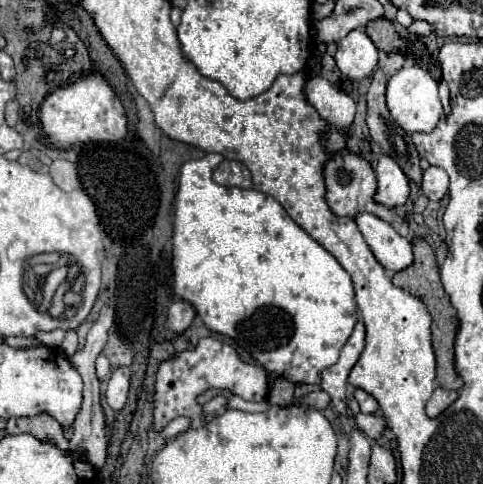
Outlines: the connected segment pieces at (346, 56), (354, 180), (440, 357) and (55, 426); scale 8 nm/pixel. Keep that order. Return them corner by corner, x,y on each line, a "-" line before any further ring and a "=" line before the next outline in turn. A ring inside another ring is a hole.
355,29
337,43
335,63
349,79
363,79
371,75
377,65
377,49
363,29
=
343,149
339,153
335,153
327,165
325,165
325,183
327,183
327,199
329,199
329,207
335,215
347,215
347,217
353,217
361,211
367,211
367,213
373,213
377,215
379,219
387,221
397,233
401,235
407,235
409,233
409,225
403,217
399,217
395,213
395,209
391,207
385,207
381,203
375,201
375,193
377,193
377,179
375,179
375,173
371,169
371,165
361,159
359,155
353,155
351,151
=
415,239
413,241
413,253
415,253
413,265
403,269
403,271
399,271
399,273
395,273
393,275
393,283
397,287
403,287
405,291
409,291
411,295
419,297
427,305
427,309
429,309
429,313
433,317
433,327
431,329
433,329
433,349
435,349
435,355
437,355
437,383
443,389
459,391
463,387
463,379
455,371
455,353
453,353
455,337
457,337
457,329
459,329
459,317
457,317
457,311
451,307
449,295
445,293
445,289
441,285
435,253
429,247
429,243
425,239
=
41,413
37,417
11,417
7,421
7,435
21,435
21,433
29,433
35,439
41,439
45,443
53,443
55,447
59,447
61,451
69,449
69,441
61,429
61,425
49,417
47,413

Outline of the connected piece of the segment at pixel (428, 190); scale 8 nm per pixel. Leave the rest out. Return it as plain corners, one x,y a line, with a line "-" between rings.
429,167
423,173
423,181
421,181
421,191
425,197
429,199
443,199
447,195
449,189
449,177
441,167

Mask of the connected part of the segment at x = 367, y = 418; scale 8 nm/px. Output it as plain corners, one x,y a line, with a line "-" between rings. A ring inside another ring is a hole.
355,415
355,421
357,421
357,427
369,437
369,439
379,439
383,435
383,431
387,429
387,423
385,423
385,417
383,415

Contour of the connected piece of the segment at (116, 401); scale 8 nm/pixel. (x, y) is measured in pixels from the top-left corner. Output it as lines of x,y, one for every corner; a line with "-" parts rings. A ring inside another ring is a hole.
120,366
111,375
109,385
107,385
107,405
115,411
123,409
127,401
130,387
131,370
128,366

